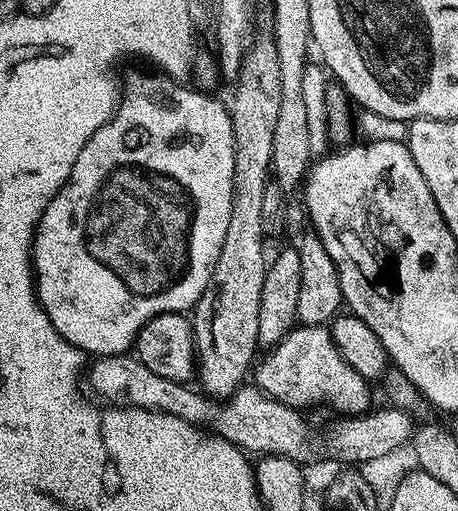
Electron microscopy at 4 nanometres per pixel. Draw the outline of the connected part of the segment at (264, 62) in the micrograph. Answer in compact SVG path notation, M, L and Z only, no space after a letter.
M264 35L251 42L244 50L240 71L234 78L236 90L232 93L228 114L234 131L234 183L232 184L232 206L230 224L226 227L226 239L222 239L222 251L212 268L208 289L191 310L192 336L196 338L196 359L198 362L199 392L217 399L235 393L245 384L247 375L258 357L258 307L262 299L262 283L268 270L264 257L264 236L266 230L262 221L262 195L270 183L272 152L274 151L274 126L278 111L282 107L282 71L278 67L278 51L271 36Z

